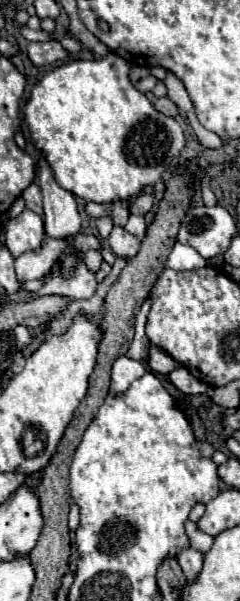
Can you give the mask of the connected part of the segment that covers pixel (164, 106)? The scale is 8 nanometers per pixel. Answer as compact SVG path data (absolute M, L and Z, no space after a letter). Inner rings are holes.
M156 98L154 100L154 108L158 112L162 112L164 116L178 116L178 108L170 98Z

